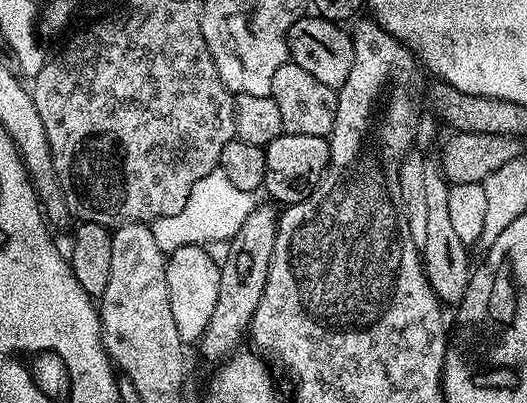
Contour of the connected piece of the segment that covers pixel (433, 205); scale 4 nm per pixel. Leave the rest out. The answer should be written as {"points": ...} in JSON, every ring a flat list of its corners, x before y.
{"points":[[425,164,426,171,426,211,428,212,426,222,426,243,422,247,422,260,424,263,424,274,428,276,430,287,440,298,445,306,455,307,460,304,466,295,466,287,470,276,470,265,468,269,469,246,458,239,454,232,454,226,450,223,450,195,448,194,450,182,443,172,435,164]]}

